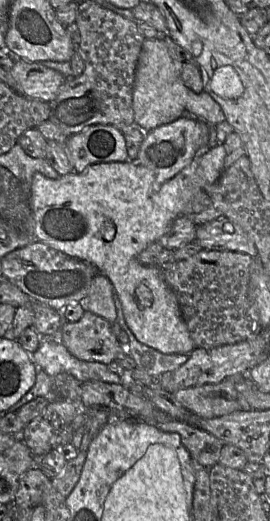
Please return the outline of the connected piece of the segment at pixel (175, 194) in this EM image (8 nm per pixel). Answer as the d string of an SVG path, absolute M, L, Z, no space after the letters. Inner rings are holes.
M218 144L163 184L156 181L151 169L131 160L95 164L82 173L72 171L58 179L36 173L32 180L35 238L57 251L86 262L94 268L96 274L107 277L120 298L125 321L140 343L163 354L190 355L195 344L183 319L176 294L167 284L163 270L140 264L138 255L169 232L175 219L184 213L198 192L206 191L220 178L225 157L224 145Z

